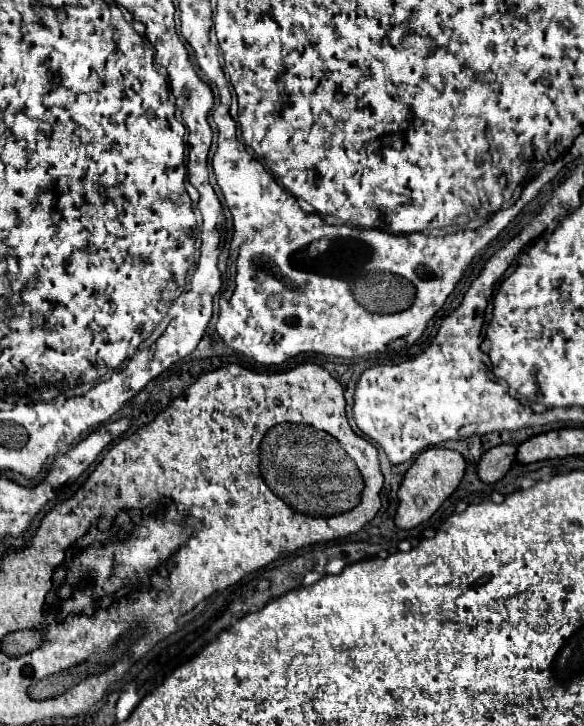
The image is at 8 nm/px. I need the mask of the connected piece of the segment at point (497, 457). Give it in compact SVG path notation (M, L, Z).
M501 444L487 450L477 466L479 478L487 484L501 480L515 464L515 454L517 454L517 446L513 444Z

